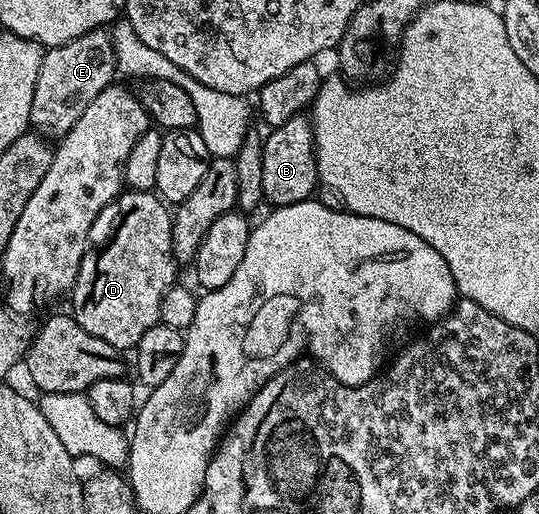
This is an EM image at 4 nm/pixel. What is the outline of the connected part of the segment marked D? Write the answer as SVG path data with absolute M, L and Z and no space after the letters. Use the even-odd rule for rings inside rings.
M146 190L124 192L114 203L115 210L116 231L112 239L97 254L89 252L82 260L70 291L70 313L79 326L90 332L90 336L98 336L98 340L106 340L106 344L114 344L114 348L128 352L160 322L162 296L166 296L171 286L177 285L178 263L172 247L172 214L163 198Z

